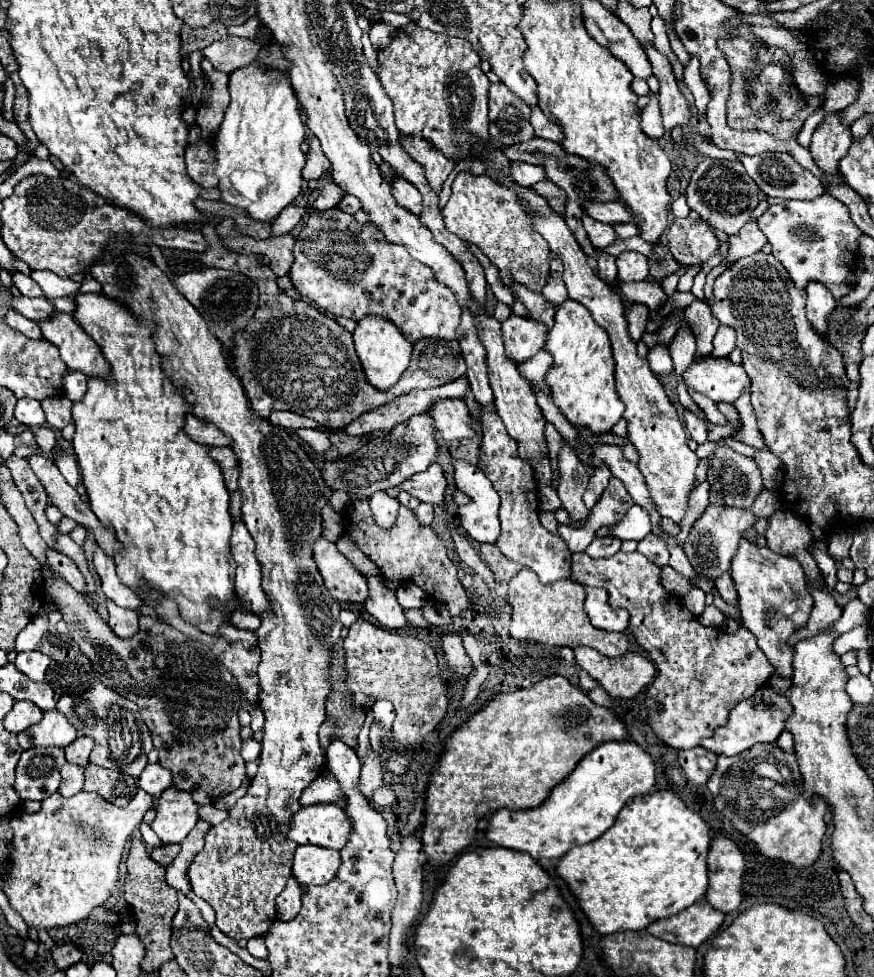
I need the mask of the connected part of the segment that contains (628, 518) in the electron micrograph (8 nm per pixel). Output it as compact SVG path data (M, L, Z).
M633 505L621 521L617 521L615 525L611 525L611 531L609 535L619 539L619 541L639 541L643 539L647 533L651 533L651 521L649 521L649 515L643 507L639 505Z

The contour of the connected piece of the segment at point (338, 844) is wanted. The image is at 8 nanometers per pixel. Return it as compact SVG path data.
M333 803L301 807L289 823L289 839L305 845L343 849L351 833L351 821L345 811Z

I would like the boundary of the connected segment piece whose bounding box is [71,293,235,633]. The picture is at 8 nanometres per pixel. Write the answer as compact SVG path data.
M77 293L73 319L97 341L111 367L109 377L87 377L87 393L81 401L73 403L71 415L75 423L73 451L91 509L103 523L113 525L115 537L123 545L123 551L115 555L117 575L139 597L143 595L139 581L147 581L153 591L175 599L189 623L205 633L217 633L221 621L229 621L229 615L211 609L207 599L215 597L221 603L235 599L235 563L229 551L233 521L221 467L209 457L209 447L193 443L185 435L183 421L191 413L191 407L173 391L169 379L161 375L161 359L153 351L149 327L137 323L121 303L113 303L113 299L105 299L101 293Z

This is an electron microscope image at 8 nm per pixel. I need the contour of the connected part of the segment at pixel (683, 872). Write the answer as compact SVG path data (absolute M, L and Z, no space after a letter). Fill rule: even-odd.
M655 791L633 797L617 815L615 825L599 839L577 845L565 853L555 865L555 873L567 883L577 897L581 911L587 915L591 927L601 933L639 931L655 919L669 917L699 901L707 891L707 853L709 853L709 825L671 791Z

